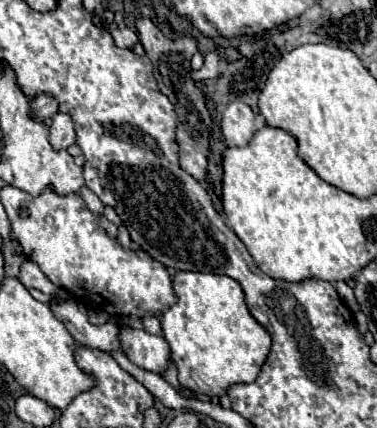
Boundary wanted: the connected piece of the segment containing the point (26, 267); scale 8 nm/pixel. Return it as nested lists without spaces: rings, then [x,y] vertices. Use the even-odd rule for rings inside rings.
[[[25,261],[21,265],[21,271],[19,271],[19,281],[25,285],[25,287],[35,287],[39,291],[43,291],[45,295],[53,297],[51,303],[61,303],[61,299],[57,299],[55,295],[59,293],[59,289],[41,273],[41,269],[33,263],[33,261]]]

